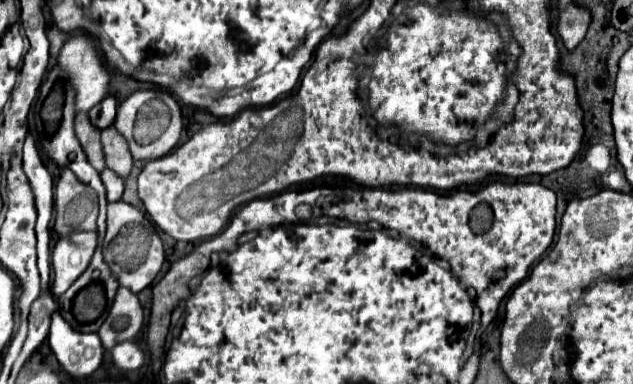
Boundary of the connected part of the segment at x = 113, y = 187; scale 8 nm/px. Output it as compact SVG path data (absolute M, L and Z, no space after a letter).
M104 169L100 173L100 179L104 181L104 187L106 187L106 197L108 197L108 203L114 203L122 197L124 193L124 179L118 177L116 173L112 173L110 169Z

